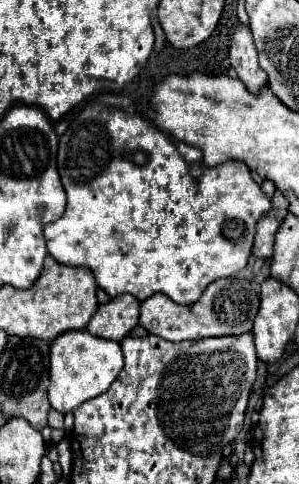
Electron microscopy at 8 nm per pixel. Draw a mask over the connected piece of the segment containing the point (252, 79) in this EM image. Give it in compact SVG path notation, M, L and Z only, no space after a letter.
M239 23L231 35L229 61L237 71L237 77L245 83L245 87L251 93L257 93L263 85L267 85L267 75L263 73L263 69L259 69L257 63L257 51L253 45L251 31L243 23Z

